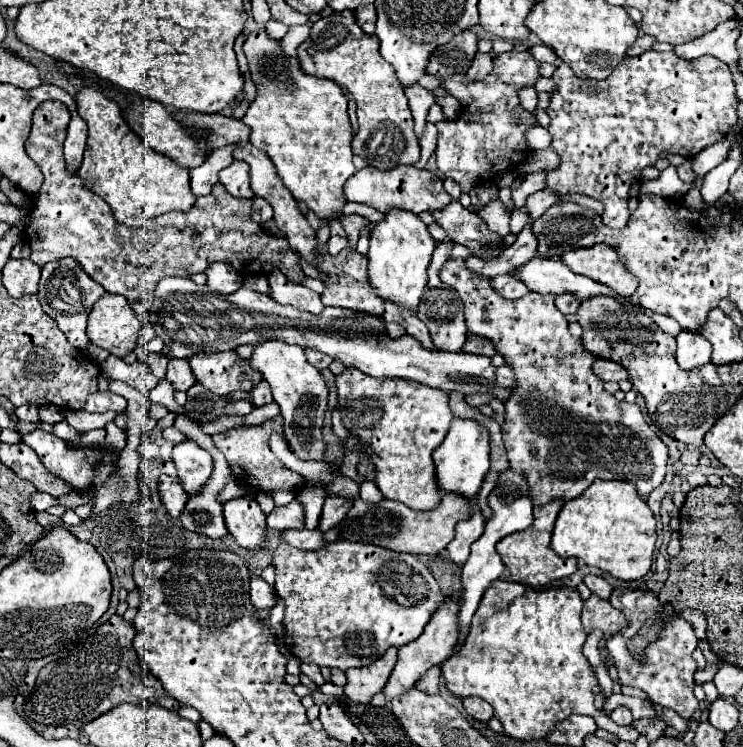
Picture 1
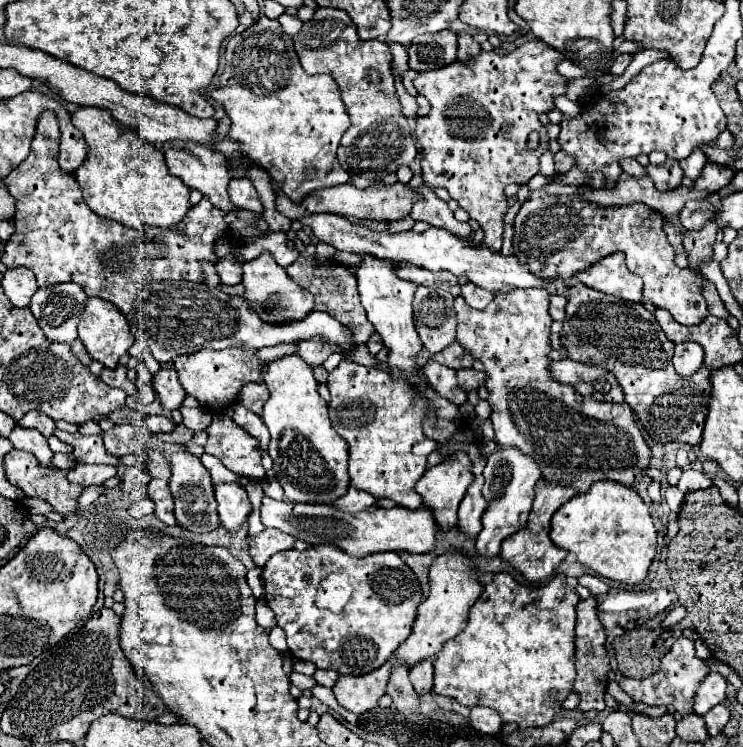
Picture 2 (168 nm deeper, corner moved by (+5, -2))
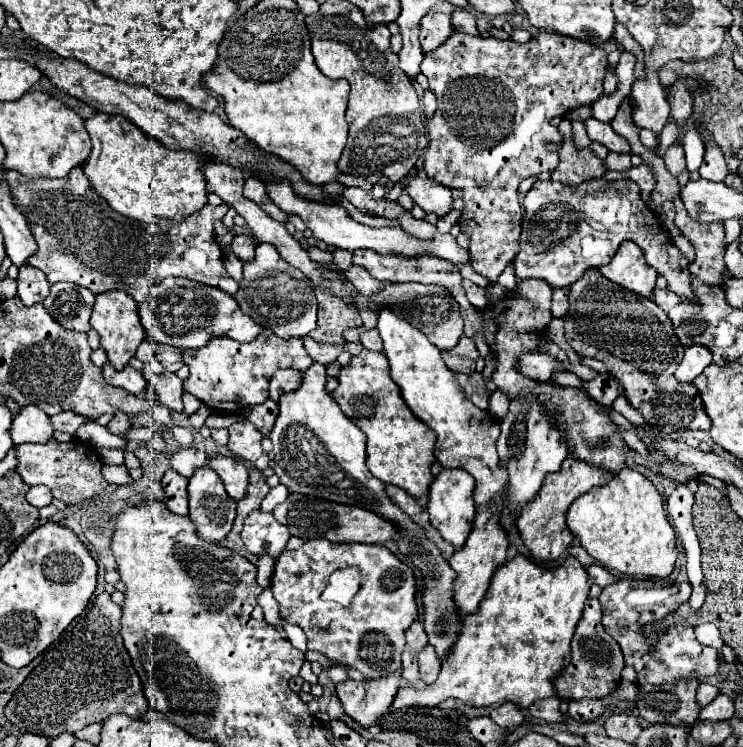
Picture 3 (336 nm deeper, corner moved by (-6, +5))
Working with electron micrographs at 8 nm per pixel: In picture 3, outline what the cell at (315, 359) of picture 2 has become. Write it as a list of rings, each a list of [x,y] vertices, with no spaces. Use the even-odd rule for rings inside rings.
[[[316,287],[318,297],[318,327],[310,333],[318,343],[340,345],[344,343],[342,331],[350,327],[362,327],[362,319],[356,307],[344,303],[340,297]]]

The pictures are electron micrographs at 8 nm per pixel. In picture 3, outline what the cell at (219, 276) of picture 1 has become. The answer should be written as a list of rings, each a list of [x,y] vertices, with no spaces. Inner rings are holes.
[[[236,235],[232,241],[232,251],[236,257],[240,257],[244,263],[254,259],[254,247],[256,247],[256,239],[252,235]]]

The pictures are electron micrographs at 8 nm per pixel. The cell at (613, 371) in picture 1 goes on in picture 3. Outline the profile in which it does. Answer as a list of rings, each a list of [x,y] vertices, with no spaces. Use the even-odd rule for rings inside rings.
[[[540,351],[538,353],[524,353],[518,361],[518,371],[530,379],[548,381],[554,365],[558,365],[558,363],[560,363],[558,359],[554,359],[552,355],[540,353]]]

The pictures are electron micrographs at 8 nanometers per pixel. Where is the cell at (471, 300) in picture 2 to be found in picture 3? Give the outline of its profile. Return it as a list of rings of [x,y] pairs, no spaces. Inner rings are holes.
[[[462,279],[462,287],[464,287],[464,291],[466,291],[468,301],[474,305],[474,309],[482,311],[482,309],[484,309],[484,305],[488,305],[488,299],[486,299],[486,295],[484,295],[484,289],[482,289],[482,287],[474,285],[470,279]]]

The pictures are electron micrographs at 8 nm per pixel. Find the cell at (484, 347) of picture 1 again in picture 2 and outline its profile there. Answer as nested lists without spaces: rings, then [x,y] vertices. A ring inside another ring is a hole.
[[[453,342],[449,344],[449,348],[445,348],[443,352],[439,354],[433,354],[433,358],[453,370],[461,370],[461,368],[469,368],[473,364],[473,356],[469,356],[469,352],[465,352],[461,348],[461,344]]]

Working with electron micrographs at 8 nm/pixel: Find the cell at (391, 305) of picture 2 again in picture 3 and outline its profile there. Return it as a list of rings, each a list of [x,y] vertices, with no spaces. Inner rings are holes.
[[[382,309],[378,317],[378,331],[384,341],[384,355],[390,361],[392,381],[400,387],[400,393],[410,411],[424,421],[438,437],[434,445],[434,457],[444,469],[464,469],[476,479],[474,501],[476,505],[488,503],[500,489],[508,485],[508,473],[500,469],[500,457],[496,451],[496,439],[500,435],[498,419],[478,409],[458,385],[454,373],[444,365],[440,349],[428,341],[424,333],[400,319],[392,309]]]

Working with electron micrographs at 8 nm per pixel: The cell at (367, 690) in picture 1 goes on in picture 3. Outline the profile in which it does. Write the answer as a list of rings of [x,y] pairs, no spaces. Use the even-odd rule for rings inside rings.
[[[400,671],[372,681],[344,681],[336,683],[336,695],[346,715],[368,729],[376,719],[390,711],[396,689],[400,687]]]

